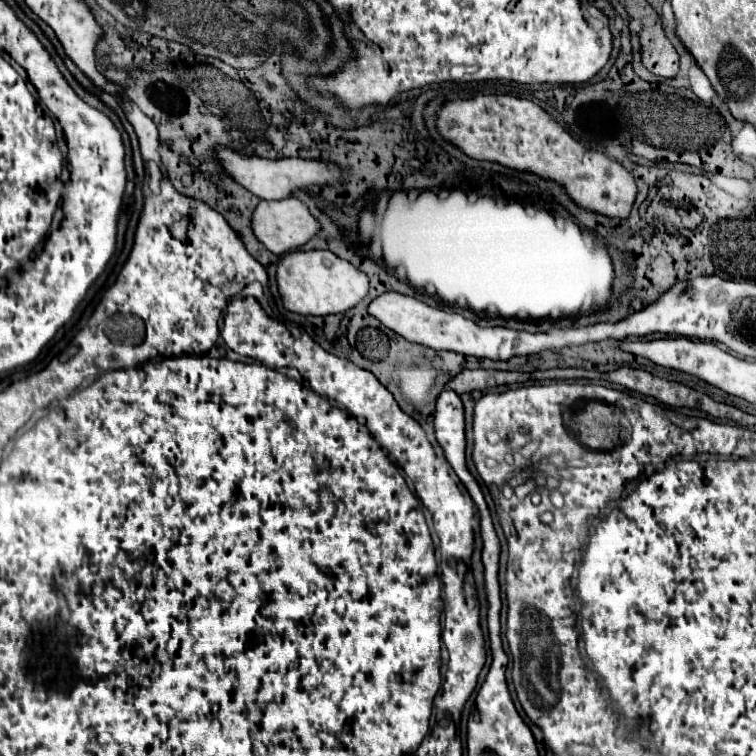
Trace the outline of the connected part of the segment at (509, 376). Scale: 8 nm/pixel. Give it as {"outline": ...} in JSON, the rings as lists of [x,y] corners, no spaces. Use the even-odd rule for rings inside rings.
{"outline":[[[477,369],[477,371],[461,371],[455,379],[451,379],[447,383],[449,389],[453,389],[455,393],[471,393],[477,389],[485,389],[485,387],[497,387],[497,385],[511,385],[511,383],[521,383],[527,381],[527,373],[513,373],[513,371],[485,371],[485,369]]]}

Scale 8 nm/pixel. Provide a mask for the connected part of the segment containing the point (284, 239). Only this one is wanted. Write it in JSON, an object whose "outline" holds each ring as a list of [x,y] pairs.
{"outline":[[[287,197],[281,201],[261,201],[253,211],[251,229],[253,229],[255,237],[267,247],[267,251],[271,251],[273,255],[283,255],[283,253],[307,243],[319,231],[319,223],[309,213],[307,205],[303,205],[295,197]]]}

